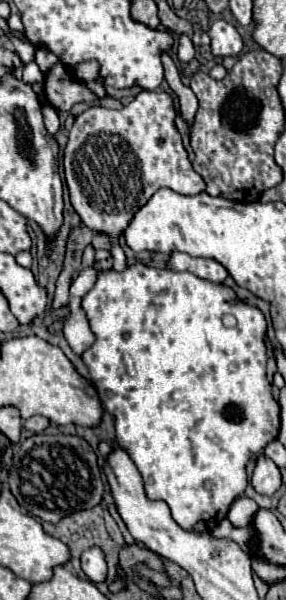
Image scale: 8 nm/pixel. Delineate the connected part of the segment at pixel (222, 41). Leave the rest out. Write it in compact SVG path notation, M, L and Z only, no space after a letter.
M218 19L210 25L208 31L210 39L212 39L212 55L216 57L238 57L238 53L242 51L242 37L238 35L236 27L226 23L224 19Z

